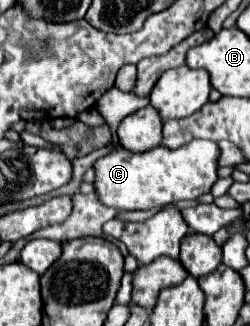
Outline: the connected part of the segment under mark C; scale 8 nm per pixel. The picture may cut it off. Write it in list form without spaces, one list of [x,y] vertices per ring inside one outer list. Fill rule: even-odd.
[[[204,139],[190,141],[178,149],[158,145],[142,153],[132,153],[124,147],[118,147],[100,157],[92,165],[96,171],[94,193],[98,195],[102,205],[120,211],[154,209],[168,205],[172,201],[196,199],[198,195],[208,193],[212,183],[218,179],[216,159],[218,159],[218,145],[212,145],[212,141]]]

